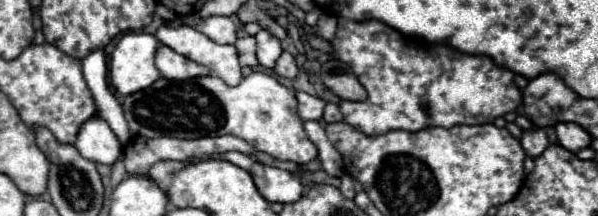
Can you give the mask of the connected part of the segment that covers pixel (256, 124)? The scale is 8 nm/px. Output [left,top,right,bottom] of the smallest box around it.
[122,73,318,165]

